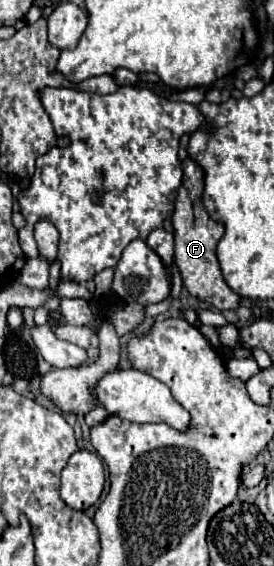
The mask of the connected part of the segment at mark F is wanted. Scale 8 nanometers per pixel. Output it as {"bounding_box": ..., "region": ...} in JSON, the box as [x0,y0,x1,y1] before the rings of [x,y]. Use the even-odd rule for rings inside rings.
{"bounding_box":[172,158,240,310],"region":[[[186,158],[186,164],[182,166],[182,188],[178,188],[178,196],[174,202],[172,212],[172,226],[174,226],[174,260],[182,276],[182,284],[186,290],[212,304],[218,310],[236,310],[240,306],[240,296],[224,282],[218,258],[216,258],[216,246],[220,238],[224,236],[224,226],[214,222],[202,204],[202,192],[204,192],[204,170],[190,158]],[[184,188],[188,194],[184,194]]]}

